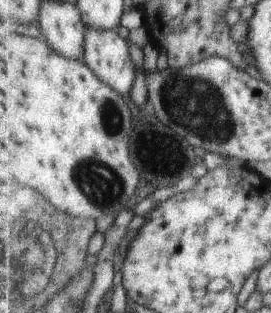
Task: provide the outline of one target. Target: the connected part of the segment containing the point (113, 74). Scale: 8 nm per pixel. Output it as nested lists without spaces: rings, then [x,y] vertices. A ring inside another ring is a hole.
[[[90,27],[85,30],[84,61],[125,98],[133,91],[138,75],[128,42],[119,36],[117,30]]]

